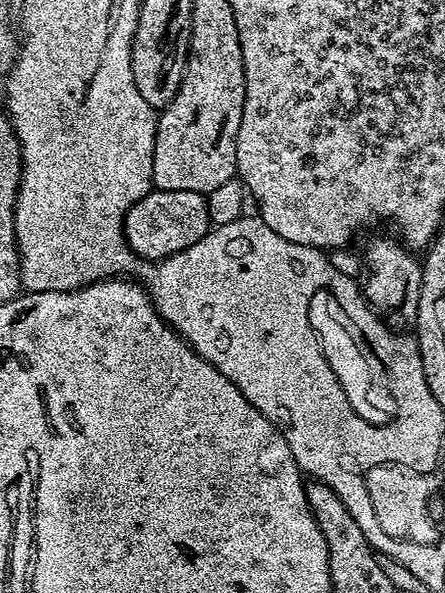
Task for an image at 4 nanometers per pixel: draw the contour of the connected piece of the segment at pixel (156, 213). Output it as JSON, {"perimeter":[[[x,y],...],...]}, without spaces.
{"perimeter":[[[151,190],[125,215],[125,240],[129,249],[145,262],[166,260],[168,256],[185,252],[210,232],[209,207],[210,201],[199,192]]]}

